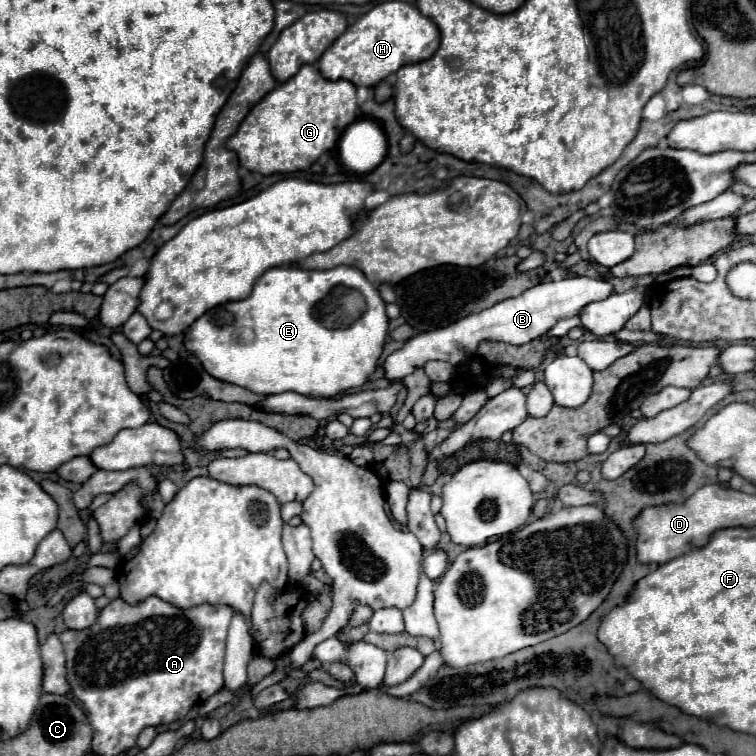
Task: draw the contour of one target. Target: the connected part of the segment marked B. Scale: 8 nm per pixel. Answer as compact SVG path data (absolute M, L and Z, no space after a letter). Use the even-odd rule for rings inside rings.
M564 278L558 282L540 282L534 288L522 292L516 298L508 298L504 302L494 304L492 308L486 308L478 314L464 316L444 328L436 328L430 332L420 332L414 338L406 340L404 346L396 352L392 352L384 360L384 378L394 382L402 380L404 376L412 374L418 368L424 368L430 360L446 360L452 366L462 366L468 360L476 356L480 342L506 342L506 344L526 344L534 338L540 338L544 332L548 332L558 320L576 316L586 304L604 300L612 294L612 284L602 278Z

